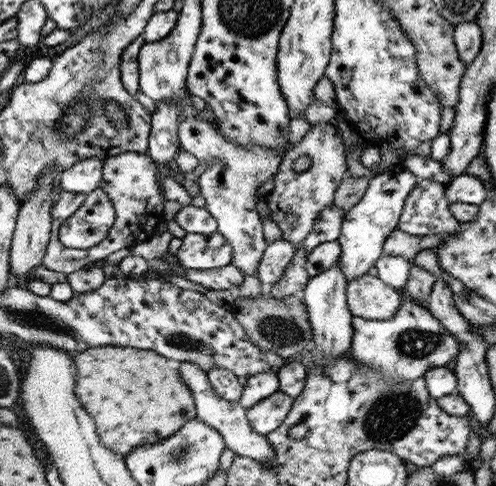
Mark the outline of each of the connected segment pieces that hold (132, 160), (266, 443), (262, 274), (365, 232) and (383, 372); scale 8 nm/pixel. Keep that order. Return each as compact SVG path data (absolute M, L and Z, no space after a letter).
M122 153L105 161L104 179L99 187L112 201L116 221L113 228L109 230L109 236L100 242L98 246L89 249L69 249L58 239L62 224L81 208L87 197L87 194L78 194L74 191L62 189L52 208L52 240L50 240L45 256L42 259L42 266L45 266L48 270L54 270L54 272L64 272L64 274L69 275L85 268L90 263L105 259L112 252L118 252L122 248L130 249L157 235L159 224L166 221L163 213L166 200L163 197L163 192L161 192L160 170L161 168L155 160L147 153Z
M182 362L180 366L182 366L182 374L186 374L186 382L188 382L190 390L194 390L198 420L217 430L225 439L225 446L232 449L236 455L246 456L258 462L275 460L275 450L271 442L264 435L254 432L253 427L250 426L245 408L242 408L238 401L228 402L217 395L208 375L204 374L196 364Z
M283 238L268 243L257 268L258 280L268 284L281 280L289 262L293 260L296 247L296 244Z
M401 162L375 174L362 198L347 210L341 226L340 236L336 239L341 246L341 269L345 272L347 284L365 275L377 258L383 254L383 244L388 235L397 228L403 211L405 198L417 185L419 178L412 174Z
M402 292L402 306L392 318L374 321L371 319L353 317L353 343L349 355L358 362L358 366L368 366L374 370L380 379L392 379L397 383L407 380L423 378L428 370L434 368L447 367L451 360L458 357L460 353L460 342L450 334L441 322L432 314L432 311L424 304L417 303L405 292Z

